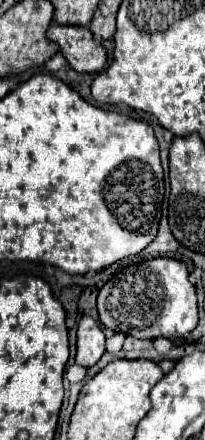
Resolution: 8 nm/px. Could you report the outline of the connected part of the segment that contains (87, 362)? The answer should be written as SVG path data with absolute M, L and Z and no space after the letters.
M83 317L77 329L77 355L75 361L81 367L95 365L105 353L105 335L93 317Z

